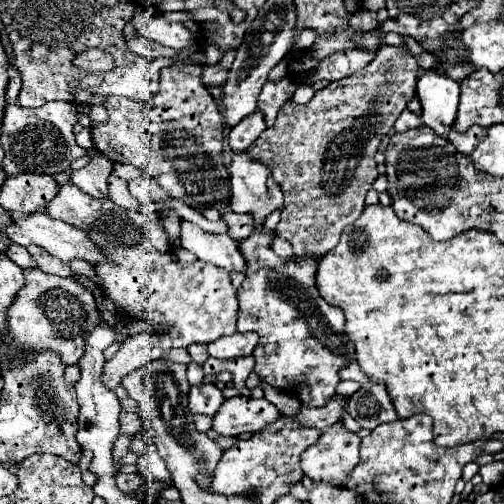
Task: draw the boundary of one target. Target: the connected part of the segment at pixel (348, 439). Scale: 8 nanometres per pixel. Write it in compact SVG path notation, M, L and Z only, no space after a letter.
M342 422L332 424L320 434L318 442L308 446L300 456L302 472L312 480L324 480L346 486L348 472L358 464L360 436L350 432Z

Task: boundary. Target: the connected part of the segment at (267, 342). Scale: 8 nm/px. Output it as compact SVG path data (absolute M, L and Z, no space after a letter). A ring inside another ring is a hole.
M266 230L270 236L248 236L240 242L240 252L248 262L246 278L240 286L238 294L238 330L240 332L256 332L260 336L260 342L256 350L252 352L256 364L254 372L258 378L270 386L276 386L284 392L294 394L304 406L324 406L330 400L330 392L336 392L336 384L340 382L338 370L344 368L344 364L354 362L354 348L348 336L344 334L344 312L340 308L330 306L324 302L324 298L318 294L318 288L314 284L316 274L316 260L288 260L282 262L272 252L272 240L274 234Z

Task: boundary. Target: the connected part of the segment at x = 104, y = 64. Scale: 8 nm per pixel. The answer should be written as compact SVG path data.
M90 50L90 52L76 56L76 64L84 70L90 70L90 72L102 72L102 70L112 68L114 60L112 60L112 56L108 56L102 50Z

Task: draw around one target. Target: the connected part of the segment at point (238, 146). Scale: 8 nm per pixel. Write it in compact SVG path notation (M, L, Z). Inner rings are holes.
M256 110L256 112L252 112L248 118L240 120L240 124L232 126L232 130L230 130L230 134L228 134L230 148L232 148L234 152L246 150L264 130L266 130L266 120L264 120L264 116Z

